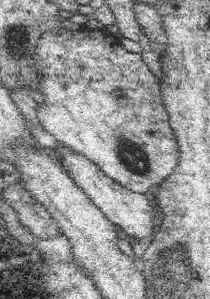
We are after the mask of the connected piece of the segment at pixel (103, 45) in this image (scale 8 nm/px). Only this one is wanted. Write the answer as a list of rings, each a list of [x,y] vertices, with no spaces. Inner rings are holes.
[[[104,28],[95,29],[92,32],[88,29],[75,30],[75,32],[72,32],[72,30],[43,32],[41,38],[39,38],[39,42],[37,42],[35,51],[36,68],[39,70],[39,76],[41,76],[42,82],[42,84],[39,84],[38,92],[40,92],[40,100],[35,102],[35,112],[42,127],[47,132],[50,132],[58,142],[67,146],[69,150],[77,154],[82,154],[85,158],[97,164],[98,168],[109,178],[117,182],[117,184],[141,194],[154,191],[175,170],[178,163],[179,149],[172,128],[170,127],[169,115],[163,102],[164,96],[161,95],[160,79],[149,69],[149,65],[145,62],[142,54],[135,54],[135,52],[125,50],[121,45],[121,37],[111,35]]]

